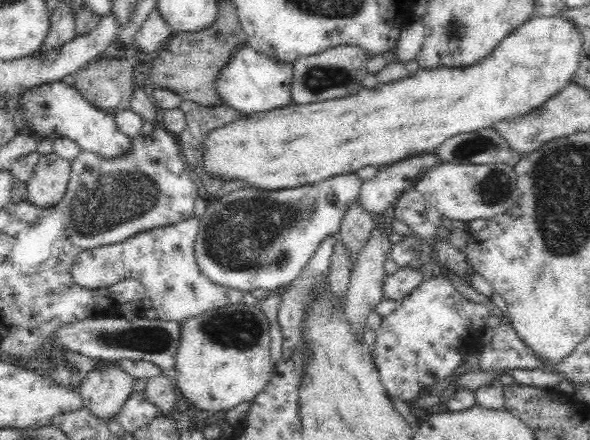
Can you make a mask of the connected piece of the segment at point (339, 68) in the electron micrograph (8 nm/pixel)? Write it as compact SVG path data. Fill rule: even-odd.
M340 45L316 55L307 55L290 63L293 69L291 98L294 104L302 105L312 102L346 97L361 87L361 80L367 74L366 63L370 57L365 49L358 46Z

